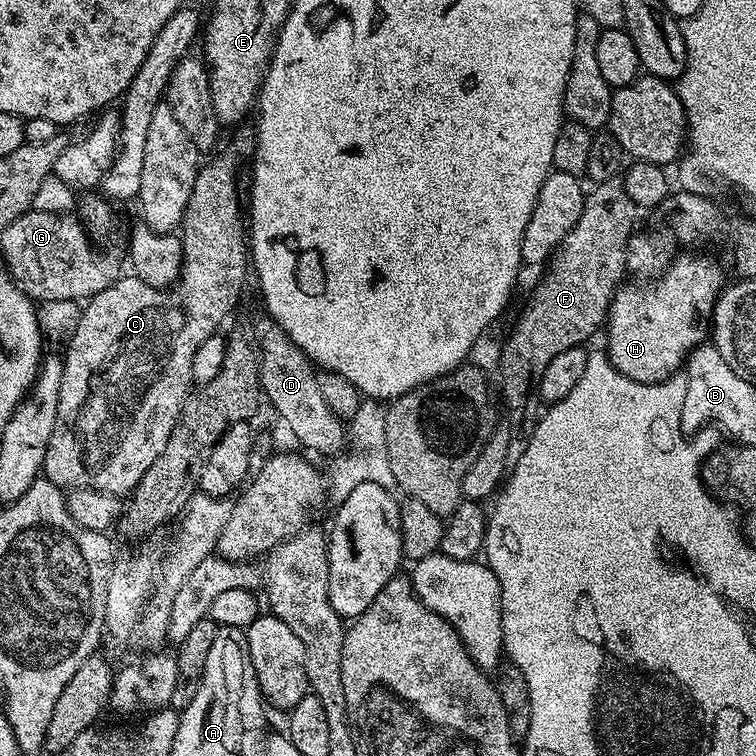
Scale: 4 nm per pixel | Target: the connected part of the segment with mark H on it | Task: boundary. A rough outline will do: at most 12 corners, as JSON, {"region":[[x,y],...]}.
{"region":[[708,256],[617,288],[608,360],[661,384],[709,339],[726,287]]}

